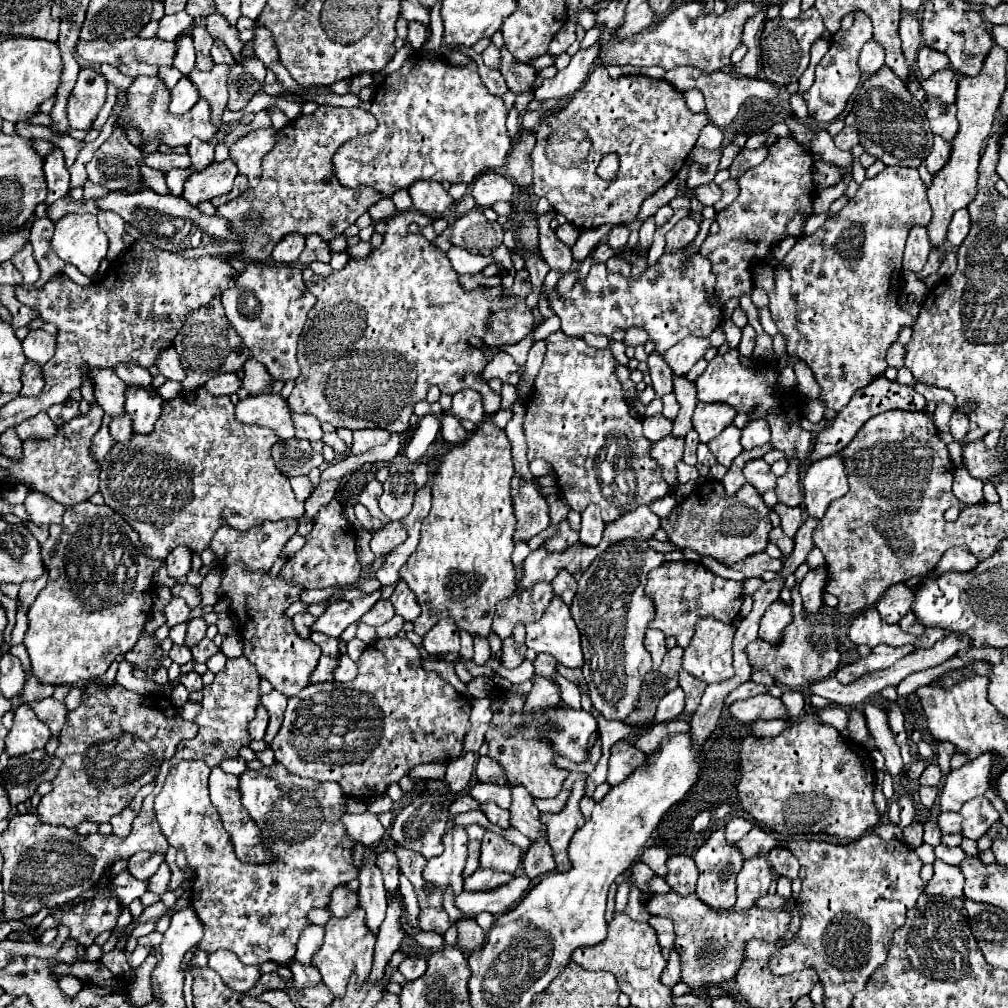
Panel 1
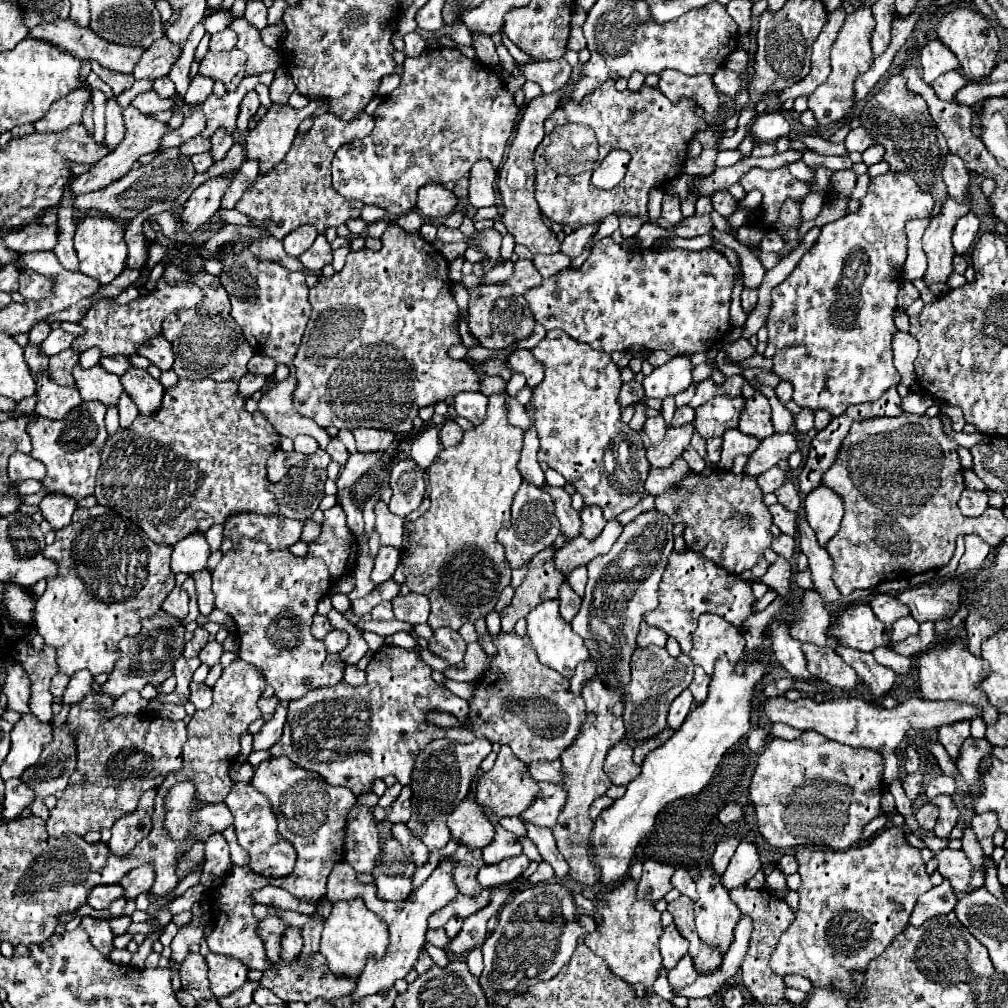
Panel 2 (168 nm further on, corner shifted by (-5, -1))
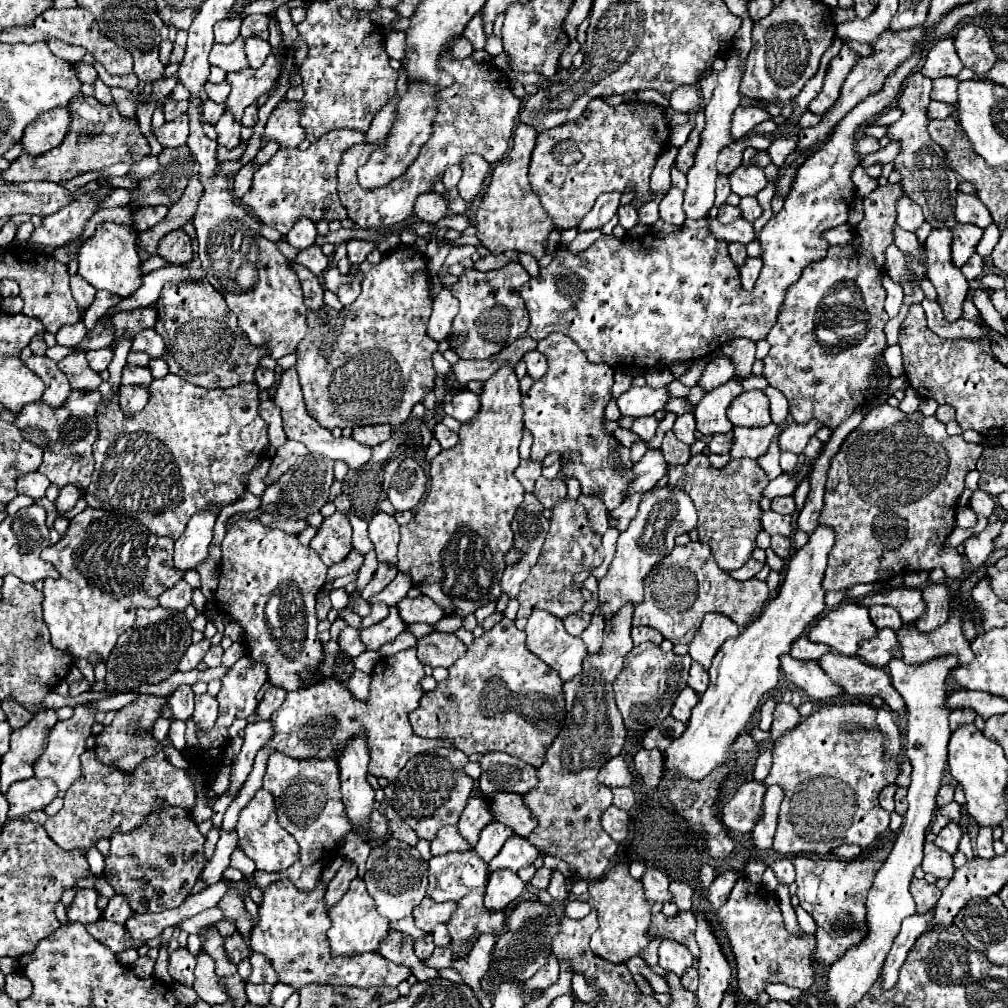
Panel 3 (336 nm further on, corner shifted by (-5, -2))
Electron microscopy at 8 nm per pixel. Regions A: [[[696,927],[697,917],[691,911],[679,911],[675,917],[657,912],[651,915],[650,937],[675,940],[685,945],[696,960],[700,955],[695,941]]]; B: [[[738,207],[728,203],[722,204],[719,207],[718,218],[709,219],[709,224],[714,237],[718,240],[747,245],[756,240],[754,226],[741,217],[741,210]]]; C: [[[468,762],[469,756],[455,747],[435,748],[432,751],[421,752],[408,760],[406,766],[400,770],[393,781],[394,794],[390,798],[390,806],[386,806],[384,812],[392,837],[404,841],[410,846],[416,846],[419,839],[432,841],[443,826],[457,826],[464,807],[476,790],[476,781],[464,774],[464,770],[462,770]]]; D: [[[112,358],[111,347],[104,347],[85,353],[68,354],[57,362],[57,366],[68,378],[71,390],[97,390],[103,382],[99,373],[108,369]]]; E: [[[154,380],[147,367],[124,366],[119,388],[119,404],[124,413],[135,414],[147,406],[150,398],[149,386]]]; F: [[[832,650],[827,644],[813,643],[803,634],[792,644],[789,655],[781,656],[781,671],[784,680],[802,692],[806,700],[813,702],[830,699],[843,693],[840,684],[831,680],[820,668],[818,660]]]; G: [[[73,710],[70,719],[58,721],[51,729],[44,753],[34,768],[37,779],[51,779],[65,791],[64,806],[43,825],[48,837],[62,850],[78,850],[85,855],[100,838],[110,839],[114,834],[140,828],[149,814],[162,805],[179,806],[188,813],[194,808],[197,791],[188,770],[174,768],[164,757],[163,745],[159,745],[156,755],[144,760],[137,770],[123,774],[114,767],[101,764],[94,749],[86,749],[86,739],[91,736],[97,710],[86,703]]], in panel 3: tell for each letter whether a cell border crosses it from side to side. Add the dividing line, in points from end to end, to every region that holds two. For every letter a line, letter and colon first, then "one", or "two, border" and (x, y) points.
A: one
B: two, border (741, 217), (725, 224), (717, 218)
C: two, border (391, 804), (395, 813), (419, 838)
D: two, border (85, 353), (87, 364), (98, 373)
E: two, border (121, 385), (143, 384), (148, 387)
F: two, border (788, 655), (796, 659), (803, 659), (805, 661), (815, 660), (817, 662)
G: two, border (87, 749), (80, 755), (79, 776), (64, 790)

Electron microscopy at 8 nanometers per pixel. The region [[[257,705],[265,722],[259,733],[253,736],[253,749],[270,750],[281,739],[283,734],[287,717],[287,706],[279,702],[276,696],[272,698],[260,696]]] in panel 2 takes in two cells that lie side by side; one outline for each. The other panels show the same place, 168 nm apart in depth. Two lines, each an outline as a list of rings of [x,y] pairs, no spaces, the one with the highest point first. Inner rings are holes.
[[[260,696],[257,705],[258,708],[260,708],[261,717],[265,722],[270,721],[270,719],[272,719],[272,716],[274,716],[277,703],[279,703],[279,700],[276,698],[276,696],[272,698],[265,698],[263,696]]]
[[[282,702],[277,703],[274,716],[270,721],[264,722],[259,733],[253,736],[254,750],[270,750],[281,739],[283,728],[286,723],[287,706]]]

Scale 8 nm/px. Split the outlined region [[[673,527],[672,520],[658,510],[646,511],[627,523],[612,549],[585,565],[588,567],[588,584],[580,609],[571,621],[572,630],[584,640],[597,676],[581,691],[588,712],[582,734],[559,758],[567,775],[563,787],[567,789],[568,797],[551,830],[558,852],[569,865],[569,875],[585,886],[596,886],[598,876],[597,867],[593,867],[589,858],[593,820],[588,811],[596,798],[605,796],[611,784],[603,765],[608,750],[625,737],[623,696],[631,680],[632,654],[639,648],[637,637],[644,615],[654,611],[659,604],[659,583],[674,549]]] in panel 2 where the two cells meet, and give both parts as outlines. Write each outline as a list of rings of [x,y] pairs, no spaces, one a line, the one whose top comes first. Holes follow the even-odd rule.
[[[646,511],[625,525],[623,534],[610,551],[595,557],[585,565],[588,567],[588,584],[580,609],[572,618],[571,628],[584,640],[589,651],[589,660],[597,670],[596,678],[609,688],[619,688],[622,696],[625,696],[625,687],[631,680],[632,654],[639,648],[637,637],[640,635],[640,624],[644,615],[654,611],[659,604],[659,583],[674,549],[673,527],[672,520],[660,514],[660,511]]]
[[[594,678],[582,688],[581,697],[586,704],[588,719],[583,727],[579,739],[572,743],[568,750],[560,756],[560,761],[567,775],[563,787],[568,791],[568,797],[564,807],[560,810],[556,825],[551,827],[556,840],[558,852],[560,852],[569,865],[569,875],[574,881],[585,886],[597,885],[598,870],[593,867],[589,858],[589,835],[591,835],[593,820],[590,819],[588,811],[596,798],[605,796],[611,781],[606,775],[603,765],[608,750],[616,746],[625,737],[623,724],[623,696],[619,688],[609,688],[598,678]]]

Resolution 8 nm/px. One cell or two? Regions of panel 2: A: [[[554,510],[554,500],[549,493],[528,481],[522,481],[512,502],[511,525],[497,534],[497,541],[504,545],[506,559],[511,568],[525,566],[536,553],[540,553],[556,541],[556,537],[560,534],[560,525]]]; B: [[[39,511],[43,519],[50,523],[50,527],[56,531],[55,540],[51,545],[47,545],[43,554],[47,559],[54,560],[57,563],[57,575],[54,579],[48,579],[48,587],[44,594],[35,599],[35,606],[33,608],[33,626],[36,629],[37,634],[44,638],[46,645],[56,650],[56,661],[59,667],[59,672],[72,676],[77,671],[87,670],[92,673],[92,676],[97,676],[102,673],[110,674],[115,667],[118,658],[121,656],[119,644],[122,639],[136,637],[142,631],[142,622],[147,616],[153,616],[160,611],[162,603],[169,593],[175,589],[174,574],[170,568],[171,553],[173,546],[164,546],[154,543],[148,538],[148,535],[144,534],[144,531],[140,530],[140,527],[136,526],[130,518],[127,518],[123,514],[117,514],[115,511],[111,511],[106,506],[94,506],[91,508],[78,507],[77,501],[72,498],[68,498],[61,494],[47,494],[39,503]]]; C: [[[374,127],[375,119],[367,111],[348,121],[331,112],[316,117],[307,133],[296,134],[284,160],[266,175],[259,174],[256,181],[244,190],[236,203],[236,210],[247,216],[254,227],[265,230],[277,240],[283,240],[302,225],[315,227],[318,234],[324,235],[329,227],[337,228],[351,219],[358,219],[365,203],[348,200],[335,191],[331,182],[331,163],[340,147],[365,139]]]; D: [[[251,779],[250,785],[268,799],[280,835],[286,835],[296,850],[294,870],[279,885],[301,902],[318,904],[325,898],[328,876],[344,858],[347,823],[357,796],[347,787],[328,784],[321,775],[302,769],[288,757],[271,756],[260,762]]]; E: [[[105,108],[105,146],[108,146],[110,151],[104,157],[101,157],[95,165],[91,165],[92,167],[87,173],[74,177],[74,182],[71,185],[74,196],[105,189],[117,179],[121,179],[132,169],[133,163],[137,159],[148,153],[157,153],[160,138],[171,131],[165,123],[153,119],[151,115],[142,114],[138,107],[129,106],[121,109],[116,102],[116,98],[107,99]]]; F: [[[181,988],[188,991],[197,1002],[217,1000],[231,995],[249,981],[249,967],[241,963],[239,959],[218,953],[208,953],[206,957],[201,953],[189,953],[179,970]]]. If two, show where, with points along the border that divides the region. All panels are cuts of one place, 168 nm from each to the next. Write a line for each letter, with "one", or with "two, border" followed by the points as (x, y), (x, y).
A: one
B: two, border (77, 506), (72, 513), (70, 522), (55, 530)
C: one
D: one
E: two, border (123, 109), (122, 117), (125, 134), (119, 144), (110, 151)
F: two, border (205, 957), (209, 986), (211, 992), (217, 997)

